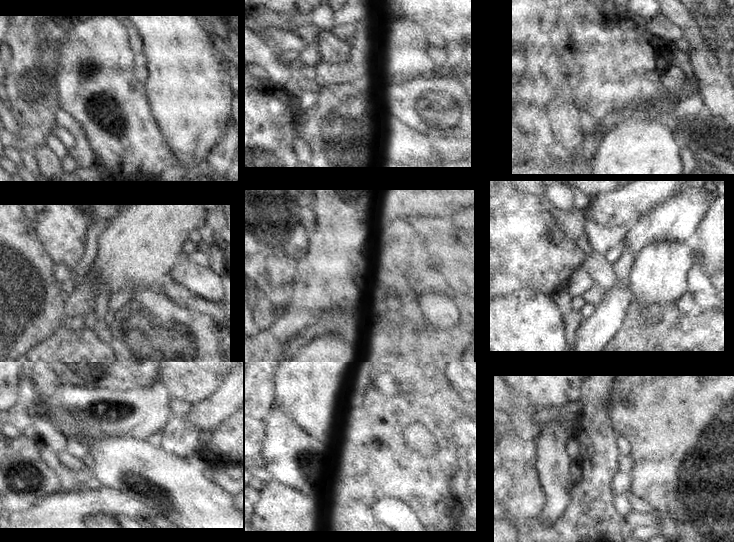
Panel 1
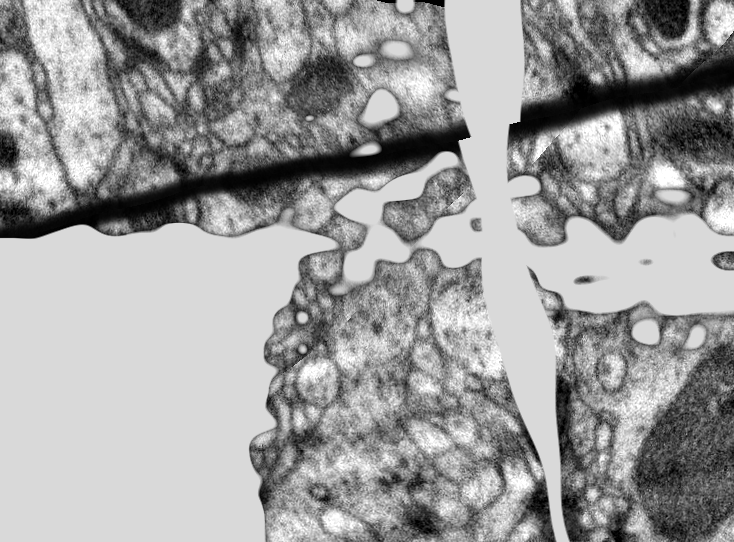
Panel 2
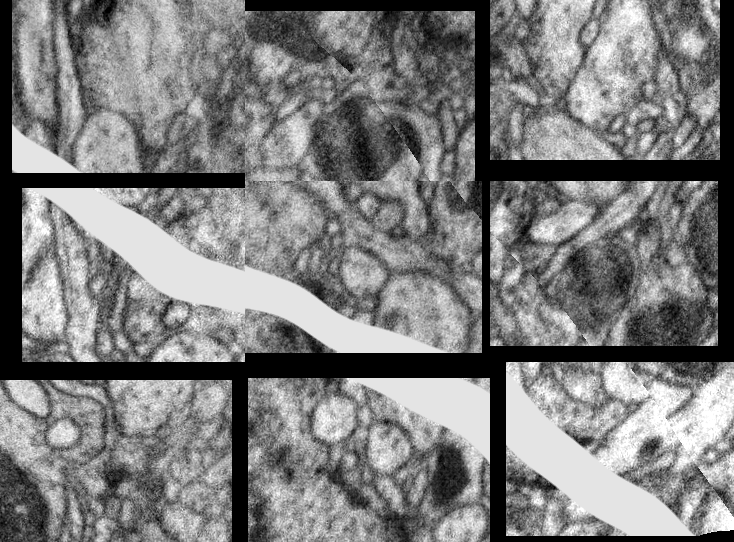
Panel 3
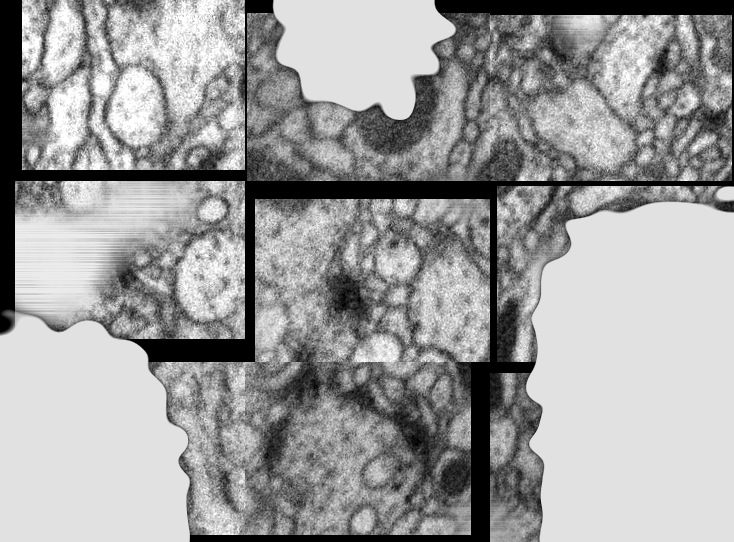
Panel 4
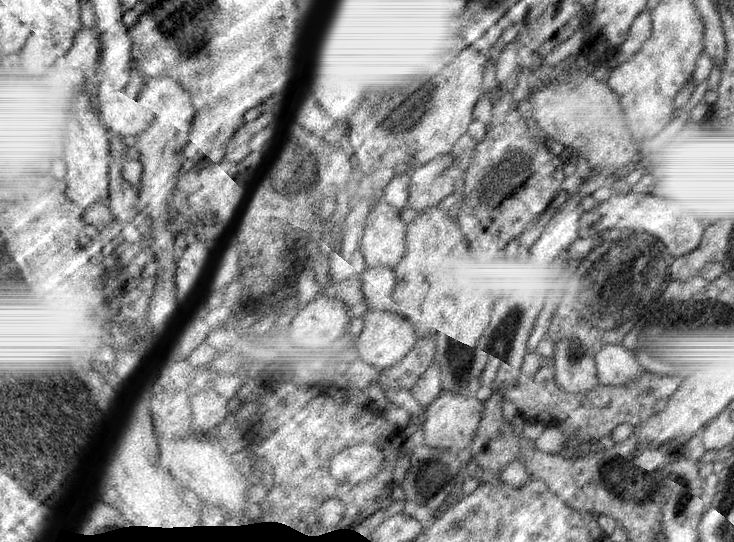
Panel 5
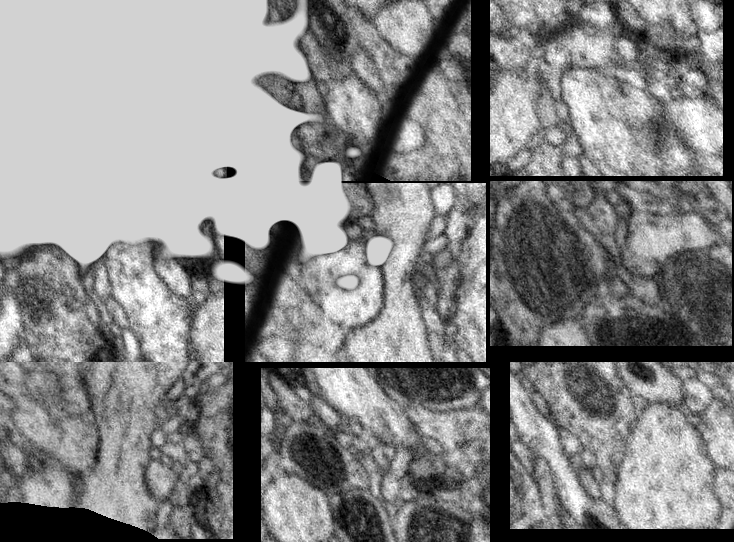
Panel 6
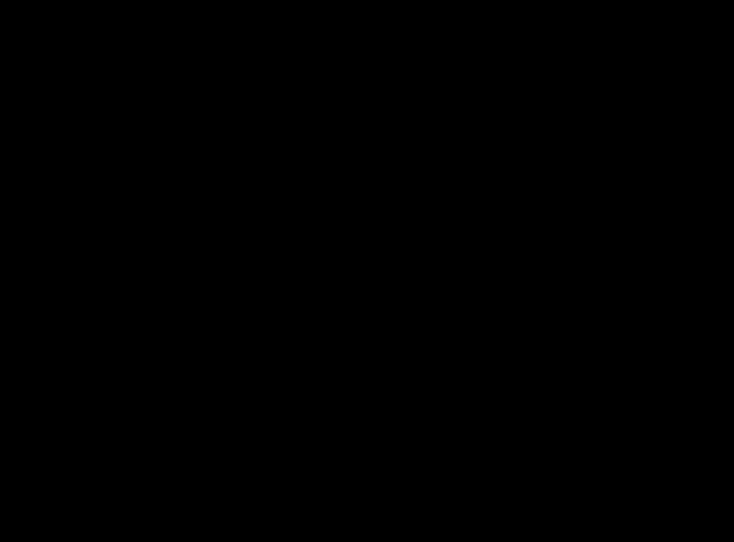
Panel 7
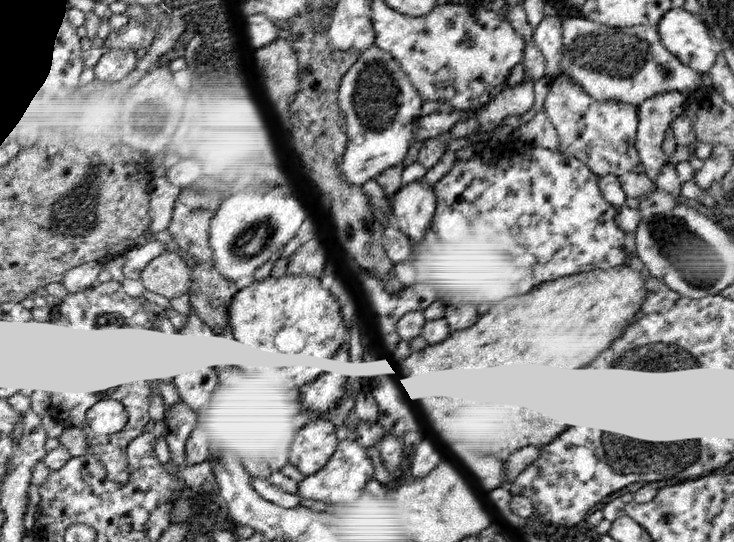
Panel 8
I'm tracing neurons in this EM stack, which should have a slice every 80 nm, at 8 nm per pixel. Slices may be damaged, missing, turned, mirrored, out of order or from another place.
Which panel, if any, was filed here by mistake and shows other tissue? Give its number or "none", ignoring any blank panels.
8

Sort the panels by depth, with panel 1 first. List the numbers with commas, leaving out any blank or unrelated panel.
1, 2, 3, 4, 5, 6

